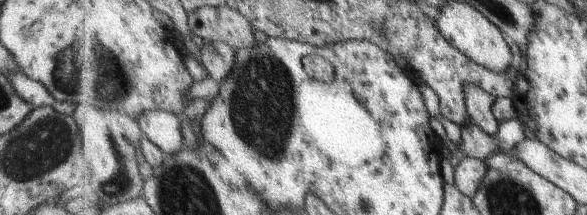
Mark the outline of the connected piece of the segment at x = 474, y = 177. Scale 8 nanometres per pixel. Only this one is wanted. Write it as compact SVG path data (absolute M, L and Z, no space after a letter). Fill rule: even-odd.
M463 155L455 168L455 185L460 187L460 191L464 191L464 195L474 198L487 175L488 159Z

